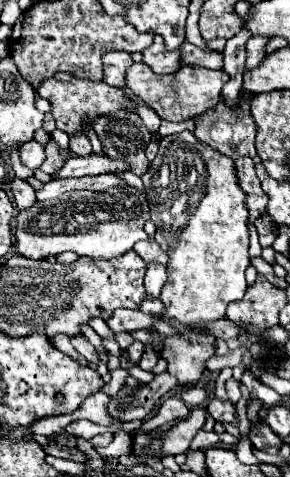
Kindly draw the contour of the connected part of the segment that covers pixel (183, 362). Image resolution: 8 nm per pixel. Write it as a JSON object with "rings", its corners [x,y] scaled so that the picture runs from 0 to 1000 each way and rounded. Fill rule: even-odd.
{"rings":[[[662,275],[559,287],[538,333],[490,367],[503,392],[503,417],[517,426],[524,463],[538,468],[538,509],[579,530],[579,589],[552,610],[566,635],[559,665],[607,669],[607,706],[572,706],[552,719],[552,748],[579,761],[572,778],[614,795],[621,807],[669,807],[690,799],[710,757],[738,744],[745,706],[697,694],[683,681],[752,673],[779,665],[779,644],[800,631],[828,631],[848,610],[841,568],[862,556],[855,535],[855,438],[841,430],[841,400],[821,392],[807,338],[759,325],[731,308],[690,300]]]}

